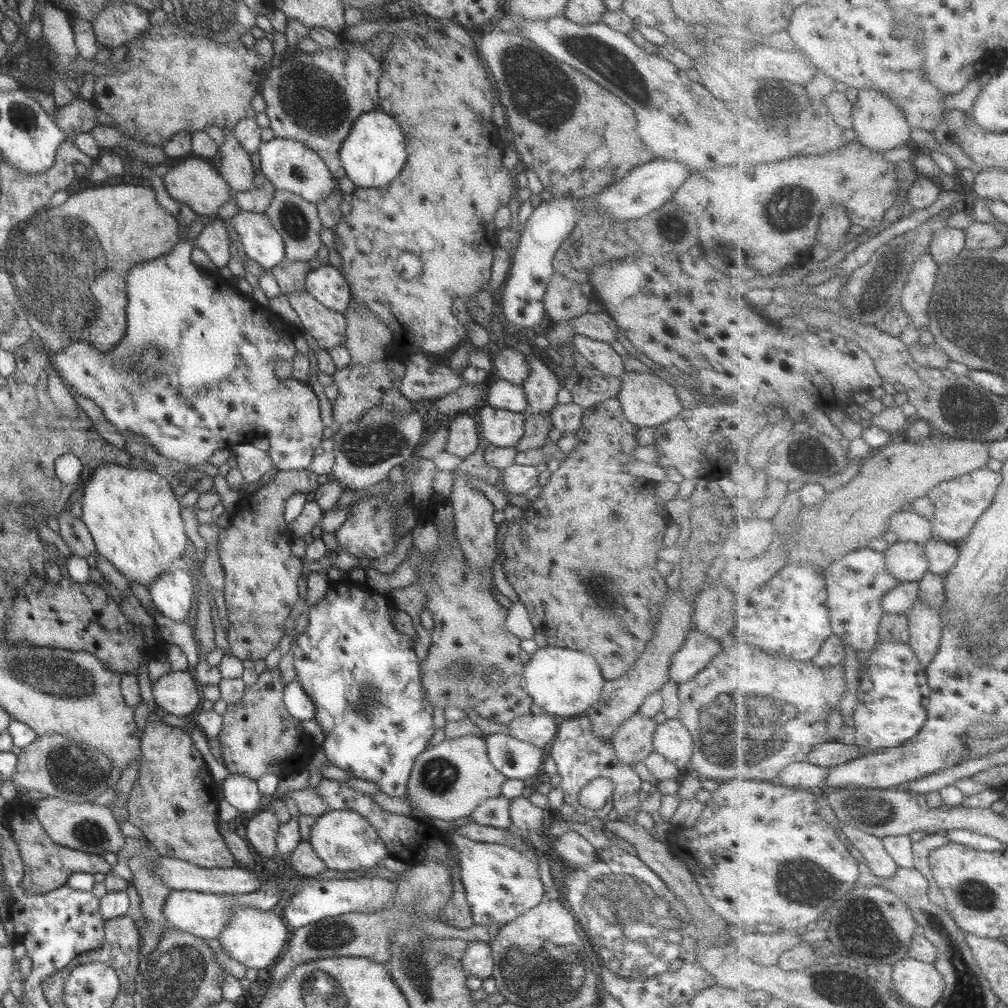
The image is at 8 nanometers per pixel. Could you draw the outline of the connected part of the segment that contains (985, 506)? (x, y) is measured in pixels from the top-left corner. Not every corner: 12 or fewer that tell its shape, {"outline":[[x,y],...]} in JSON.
{"outline":[[984,467],[943,482],[937,506],[934,539],[970,537],[994,504],[1002,470]]}

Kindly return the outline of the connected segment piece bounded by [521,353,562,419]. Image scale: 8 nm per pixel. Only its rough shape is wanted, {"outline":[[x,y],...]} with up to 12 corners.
{"outline":[[540,355],[528,356],[521,384],[535,419],[557,405],[562,382]]}

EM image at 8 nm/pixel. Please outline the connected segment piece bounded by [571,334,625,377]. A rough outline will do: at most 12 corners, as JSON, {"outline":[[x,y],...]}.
{"outline":[[576,334],[574,348],[602,374],[620,377],[622,359],[610,344]]}

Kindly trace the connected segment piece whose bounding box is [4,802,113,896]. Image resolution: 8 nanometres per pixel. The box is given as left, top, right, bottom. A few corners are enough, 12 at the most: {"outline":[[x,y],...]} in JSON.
{"outline":[[7,802],[25,870],[22,888],[44,894],[71,874],[107,875],[103,856],[57,845],[29,804]]}

